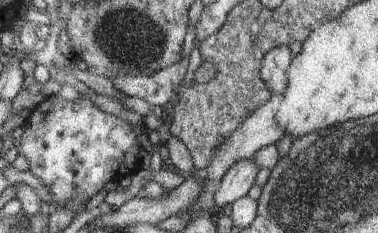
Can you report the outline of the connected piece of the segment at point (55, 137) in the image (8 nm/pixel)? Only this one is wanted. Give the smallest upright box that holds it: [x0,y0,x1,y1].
[16,94,145,214]

